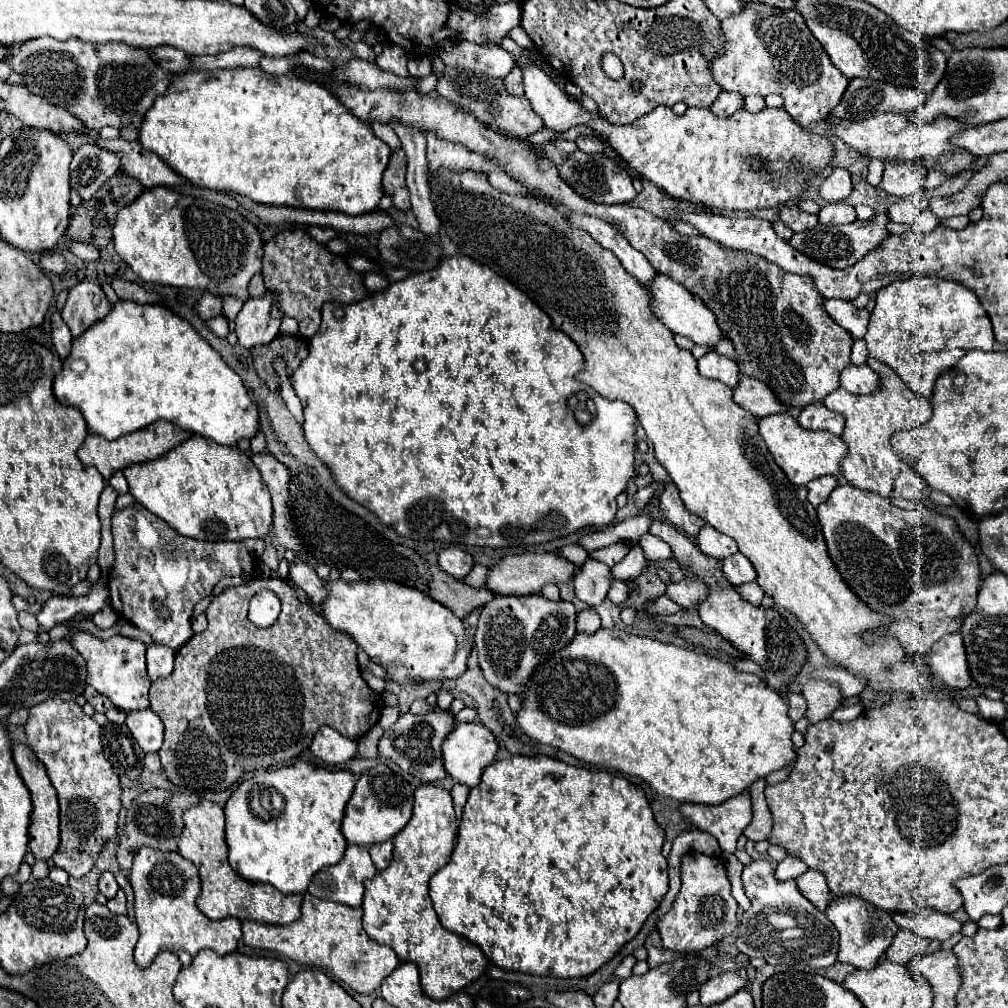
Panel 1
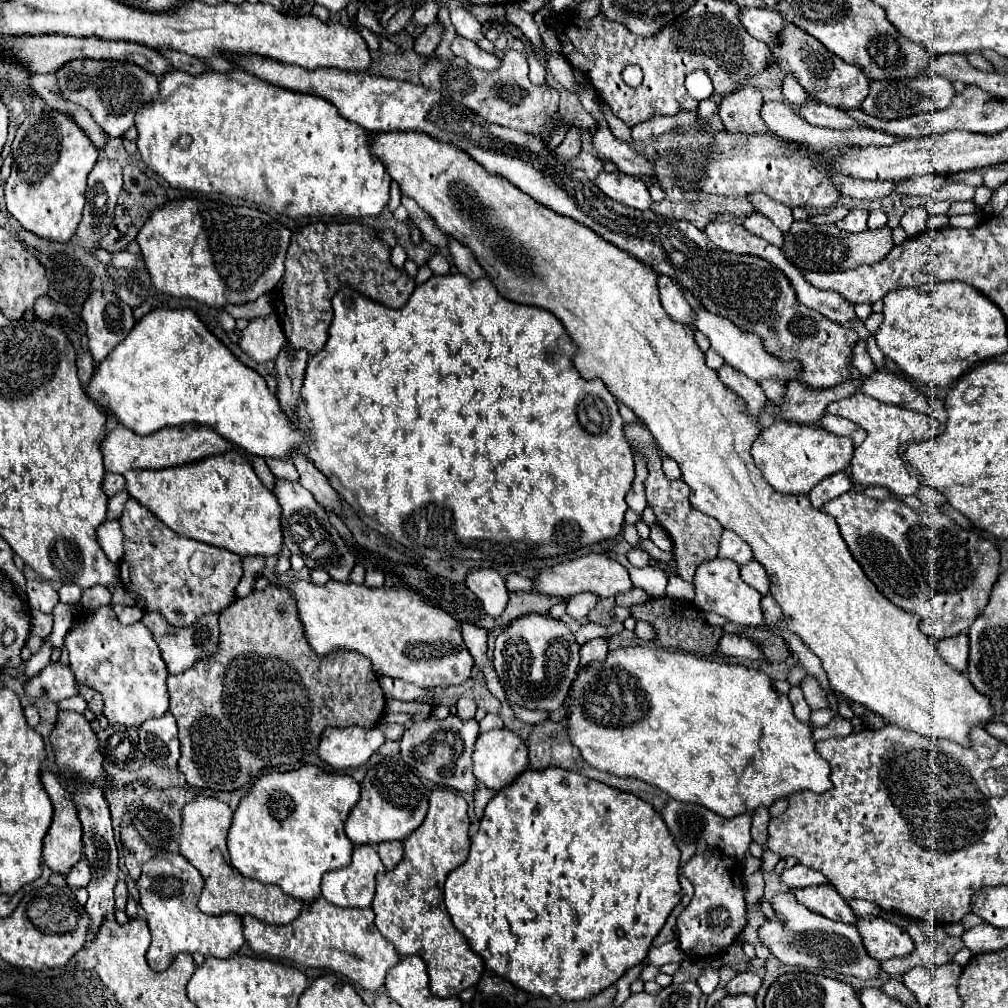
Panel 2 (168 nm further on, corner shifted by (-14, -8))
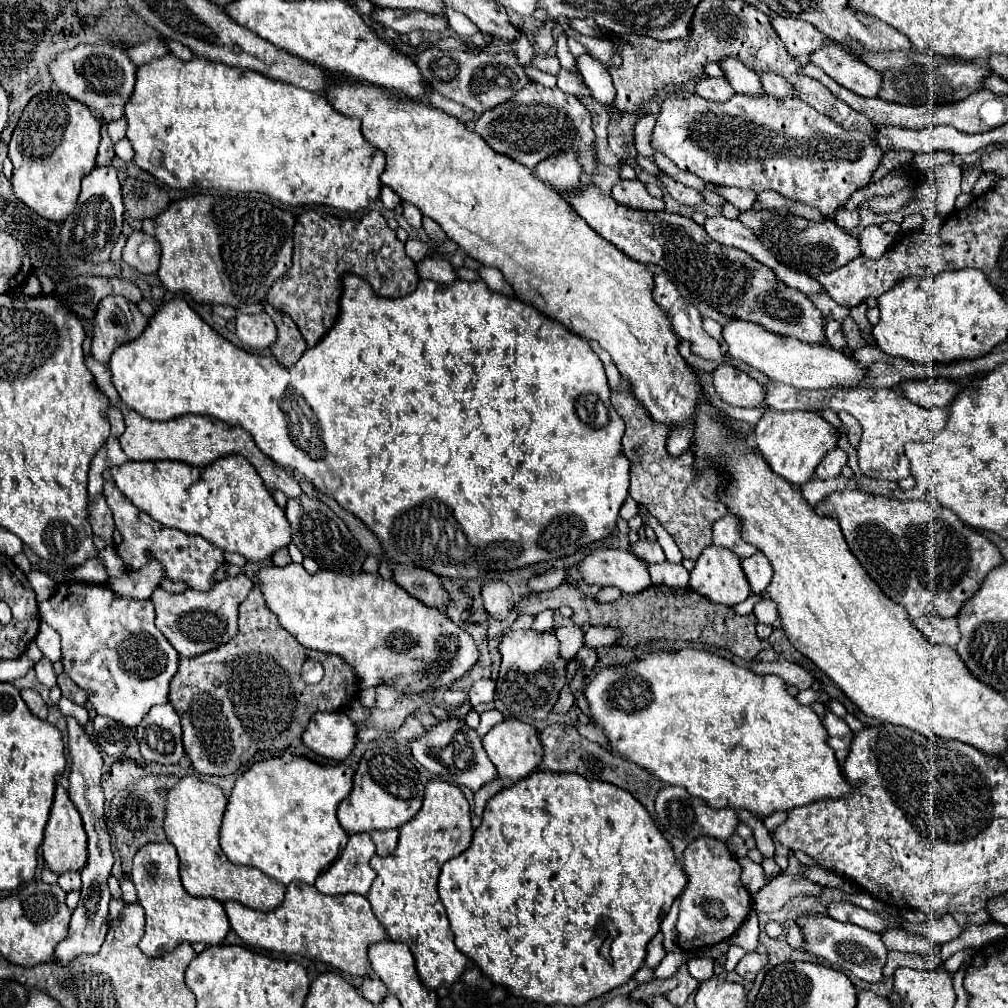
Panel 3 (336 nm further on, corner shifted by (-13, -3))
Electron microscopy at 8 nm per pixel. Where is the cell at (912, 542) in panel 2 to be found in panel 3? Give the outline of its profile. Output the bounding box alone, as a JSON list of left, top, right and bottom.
[815,489,1003,619]

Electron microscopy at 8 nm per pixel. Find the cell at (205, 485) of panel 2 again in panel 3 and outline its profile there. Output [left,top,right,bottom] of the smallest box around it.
[111,455,291,563]

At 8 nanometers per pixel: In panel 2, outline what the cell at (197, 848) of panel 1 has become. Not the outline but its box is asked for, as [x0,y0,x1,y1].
[180,796,302,924]

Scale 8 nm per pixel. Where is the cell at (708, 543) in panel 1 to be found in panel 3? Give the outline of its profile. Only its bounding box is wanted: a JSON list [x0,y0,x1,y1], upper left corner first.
[713,513,759,559]

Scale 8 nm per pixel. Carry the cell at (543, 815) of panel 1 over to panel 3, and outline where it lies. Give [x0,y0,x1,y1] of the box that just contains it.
[439,771,687,1007]

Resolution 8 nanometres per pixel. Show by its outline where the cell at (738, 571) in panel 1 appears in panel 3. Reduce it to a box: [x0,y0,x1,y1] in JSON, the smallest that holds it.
[741,551,773,593]

